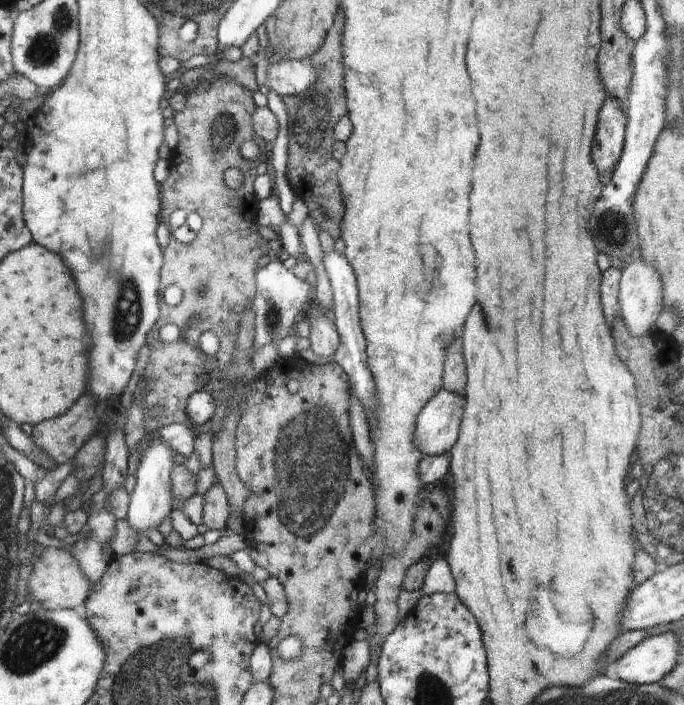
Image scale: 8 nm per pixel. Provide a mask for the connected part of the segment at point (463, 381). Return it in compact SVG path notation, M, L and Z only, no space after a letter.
M461 333L448 344L446 360L443 364L442 389L454 394L464 395L467 384L467 370L463 353Z

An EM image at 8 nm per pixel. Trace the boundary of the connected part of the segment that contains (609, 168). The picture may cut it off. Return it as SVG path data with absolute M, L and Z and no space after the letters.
M606 97L600 110L598 132L592 144L592 160L598 172L612 172L620 160L625 140L627 116L614 98Z

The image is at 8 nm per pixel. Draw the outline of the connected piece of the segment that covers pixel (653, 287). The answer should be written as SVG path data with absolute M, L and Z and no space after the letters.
M644 259L638 262L627 261L624 271L621 272L621 278L618 288L618 300L620 303L622 322L628 328L630 336L640 338L648 332L658 320L660 312L664 308L664 286L660 280L660 272L644 262Z

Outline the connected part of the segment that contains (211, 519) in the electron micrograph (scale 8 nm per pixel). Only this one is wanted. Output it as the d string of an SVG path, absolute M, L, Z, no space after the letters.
M214 483L203 496L202 523L212 530L222 530L230 517L228 499L220 483Z

